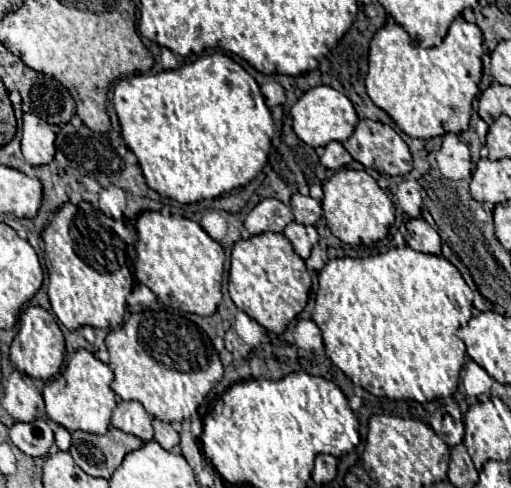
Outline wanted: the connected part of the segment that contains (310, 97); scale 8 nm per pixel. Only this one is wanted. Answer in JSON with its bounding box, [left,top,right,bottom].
[291,85,359,149]

